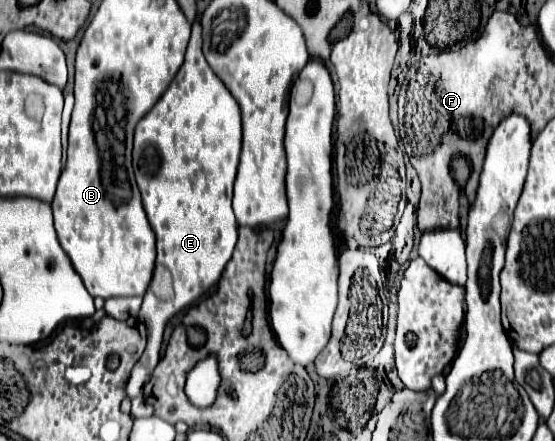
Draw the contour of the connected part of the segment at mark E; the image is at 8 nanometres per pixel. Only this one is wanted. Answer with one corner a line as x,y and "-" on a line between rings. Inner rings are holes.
194,21
192,23
192,37
190,37
190,43
188,43
188,49
186,49
186,59
180,67
180,71
176,73
176,77
172,79
170,87
164,91
164,95
160,97
160,101
150,109
150,113
146,117
140,119
140,123
136,125
136,133
134,133
134,173
136,173
136,183
140,187
140,193
142,193
142,203
144,203
144,211
148,215
148,221
156,233
156,249
158,249
158,257
156,257
156,263
164,265
170,273
172,273
172,283
174,283
174,297
172,299
150,299
150,291
148,295
144,295
144,301
142,301
142,307
140,307
140,321
146,325
148,329
148,347
142,355
142,359
134,365
132,373
130,373
130,379
128,379
128,385
126,385
126,391
128,391
128,397
138,397
142,395
142,387
144,383
150,379
158,359
160,359
160,345
162,345
162,333
164,333
164,327
166,323
182,309
190,307
192,303
196,303
214,283
218,283
226,263
230,261
232,257
232,249
236,245
236,239
238,239
238,223
236,223
236,217
232,213
232,185
236,179
236,169
238,169
238,159
240,159
240,145
242,145
242,125
240,125
240,107
236,103
236,99
232,97
232,93
226,89
226,85
214,75
214,71
210,69
210,65
206,63
204,59
204,53
202,53
202,25
200,21

